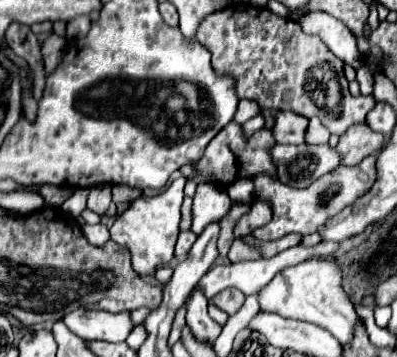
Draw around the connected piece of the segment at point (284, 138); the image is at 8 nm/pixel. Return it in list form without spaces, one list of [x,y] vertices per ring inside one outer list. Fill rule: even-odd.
[[[277,112],[271,132],[275,134],[275,142],[279,144],[301,144],[305,138],[305,128],[307,118],[295,112]]]

